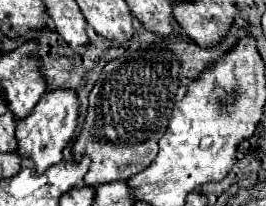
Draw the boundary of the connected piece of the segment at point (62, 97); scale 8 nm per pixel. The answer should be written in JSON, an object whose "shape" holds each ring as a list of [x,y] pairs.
{"shape":[[[45,91],[31,115],[25,119],[17,121],[17,141],[23,157],[29,157],[35,161],[35,167],[39,173],[43,173],[47,167],[53,163],[61,161],[61,151],[73,141],[75,129],[77,129],[77,119],[79,119],[79,95],[75,91]]]}

